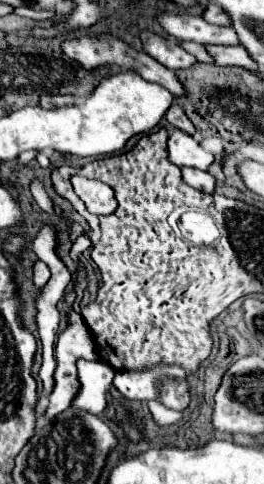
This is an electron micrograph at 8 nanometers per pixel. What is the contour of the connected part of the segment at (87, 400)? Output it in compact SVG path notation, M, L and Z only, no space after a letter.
M77 361L81 391L73 403L75 409L85 409L91 413L101 413L105 409L105 397L113 385L115 371L113 367L101 363L101 361Z

